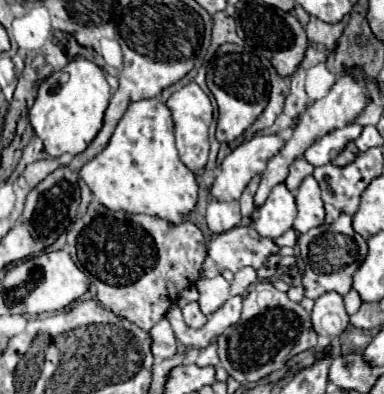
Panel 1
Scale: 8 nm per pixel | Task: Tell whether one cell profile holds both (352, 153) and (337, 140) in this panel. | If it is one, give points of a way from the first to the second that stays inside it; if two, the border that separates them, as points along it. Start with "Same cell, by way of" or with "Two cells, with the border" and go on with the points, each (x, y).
Two cells, with the border (332, 163), (332, 161), (334, 161), (334, 159), (336, 159), (336, 157), (346, 148), (346, 145), (348, 145), (348, 143), (355, 142)

